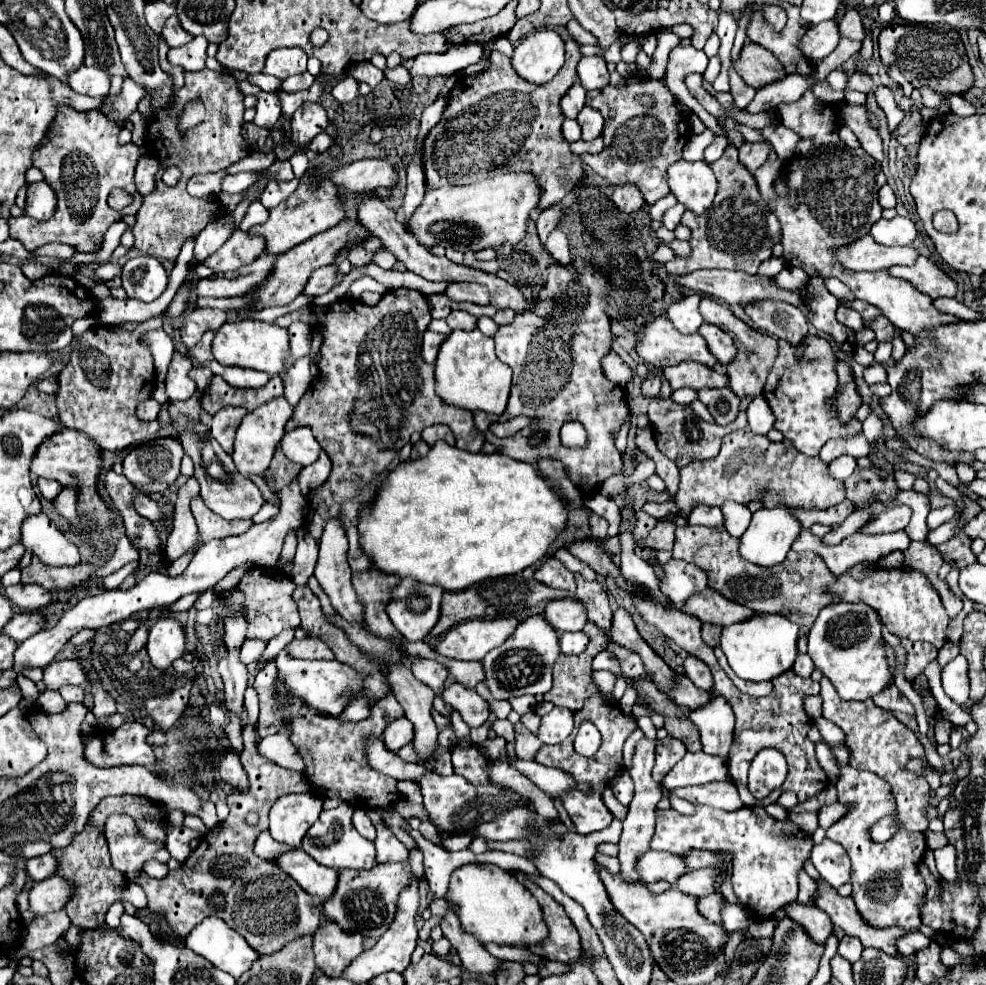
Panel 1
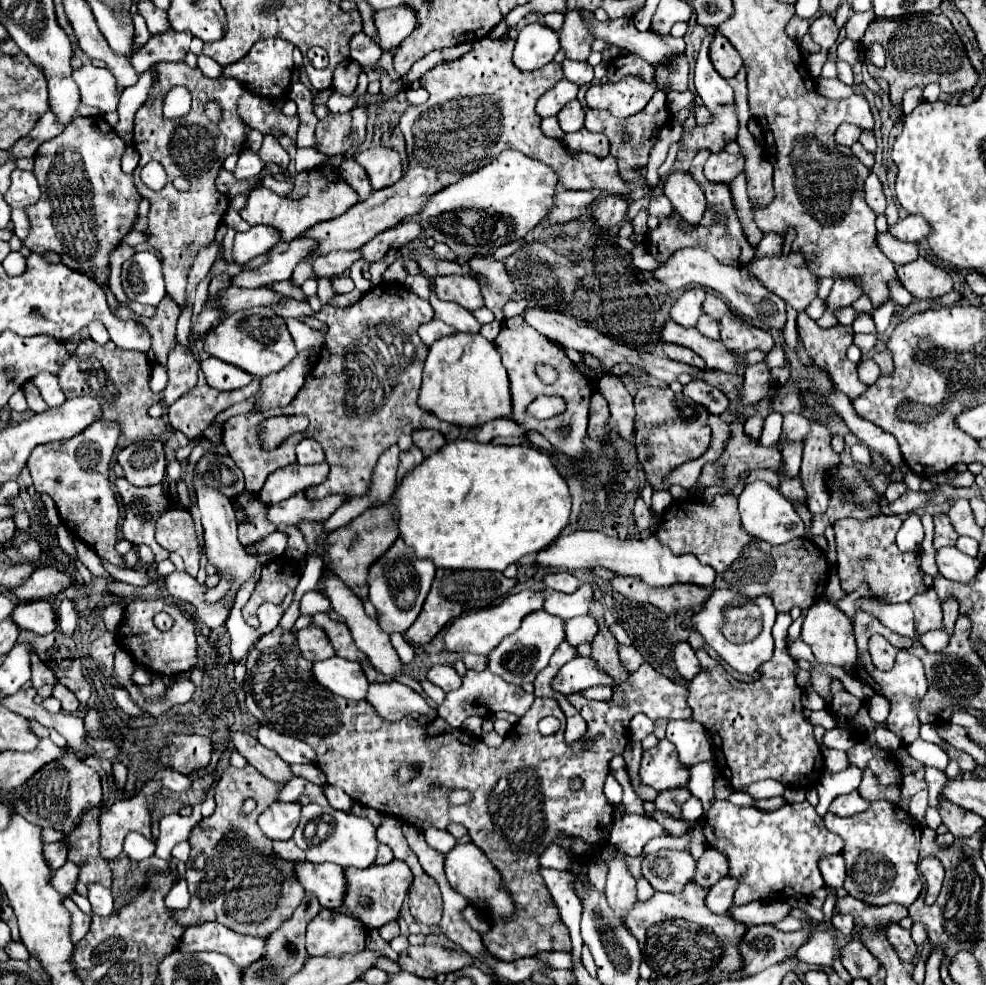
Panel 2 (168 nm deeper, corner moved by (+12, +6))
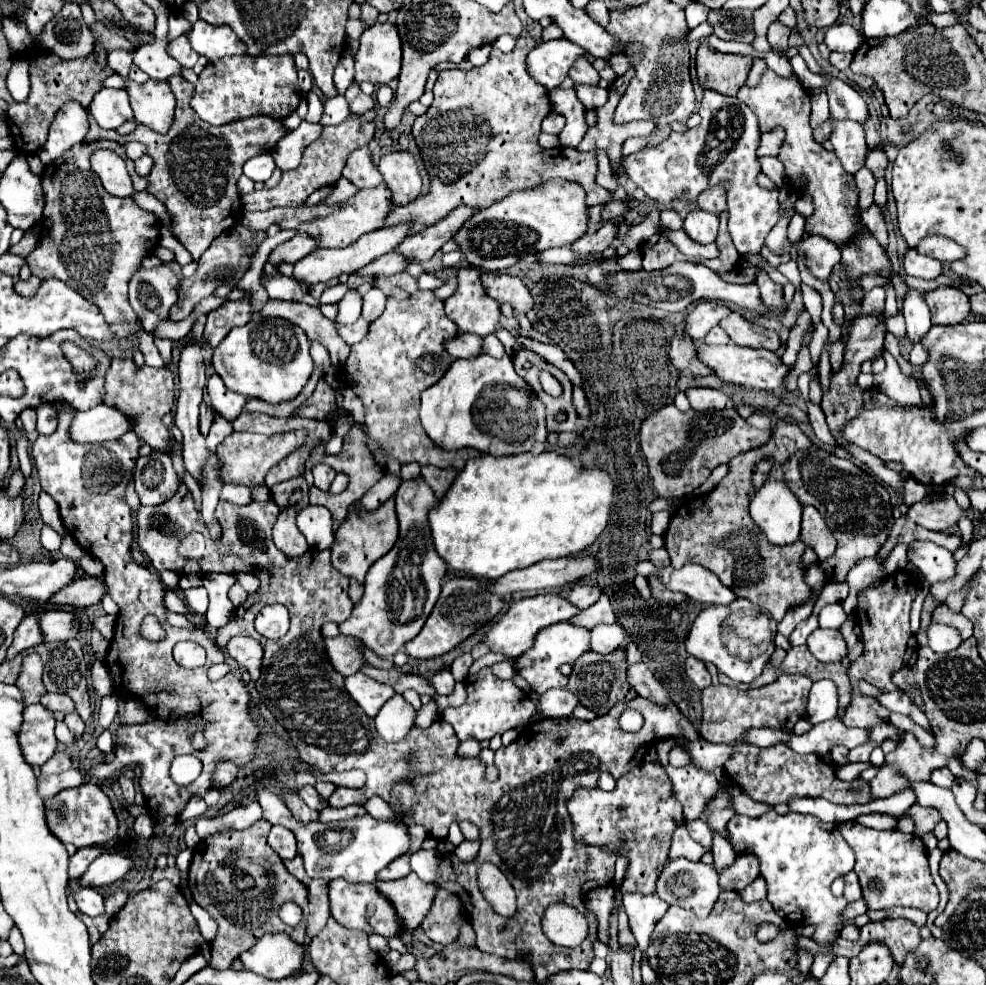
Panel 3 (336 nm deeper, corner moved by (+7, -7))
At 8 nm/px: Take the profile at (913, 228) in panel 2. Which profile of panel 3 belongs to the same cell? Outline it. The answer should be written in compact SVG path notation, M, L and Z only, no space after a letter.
M930 235L930 237L922 239L916 251L920 255L926 255L926 257L932 257L938 261L946 261L946 263L952 263L952 261L958 261L960 257L964 257L964 249L960 245L956 245L952 239L946 239L942 235Z

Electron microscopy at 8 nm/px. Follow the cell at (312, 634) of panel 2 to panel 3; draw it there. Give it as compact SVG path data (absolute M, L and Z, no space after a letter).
M338 635L334 639L326 639L326 653L334 665L336 671L340 671L344 677L354 675L362 669L366 663L362 651L360 651L360 639Z

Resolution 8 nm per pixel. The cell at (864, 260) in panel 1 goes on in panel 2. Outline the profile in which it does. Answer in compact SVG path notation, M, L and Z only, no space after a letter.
M877 234L877 244L881 248L881 252L897 266L897 264L907 264L911 260L915 260L919 256L917 246L913 242L901 242L893 236L887 234Z

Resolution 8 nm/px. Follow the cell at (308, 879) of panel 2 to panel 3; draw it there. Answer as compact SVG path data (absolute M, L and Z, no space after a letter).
M334 879L330 881L330 887L328 887L328 897L330 897L330 911L332 911L332 917L348 927L348 929L356 929L356 931L364 931L368 935L372 933L378 933L386 939L392 939L392 937L400 937L404 933L404 927L400 925L400 919L396 917L396 909L392 909L392 903L376 889L376 885L372 883L360 883L360 885L354 885L354 883L348 883L344 879Z

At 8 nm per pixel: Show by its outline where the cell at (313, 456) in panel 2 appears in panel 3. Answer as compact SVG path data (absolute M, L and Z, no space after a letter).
M320 463L320 465L316 465L316 467L312 469L312 475L314 475L314 485L316 485L320 491L328 491L328 489L330 489L330 483L334 481L336 471L334 471L330 465Z

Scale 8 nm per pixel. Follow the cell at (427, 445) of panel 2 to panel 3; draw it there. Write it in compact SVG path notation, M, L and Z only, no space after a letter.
M422 467L422 477L428 481L430 489L434 489L436 497L444 497L444 493L450 489L454 477L458 475L456 469L438 469L438 467Z

